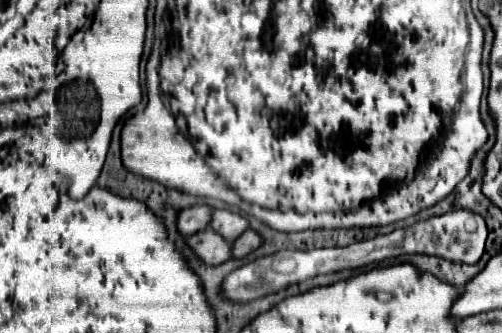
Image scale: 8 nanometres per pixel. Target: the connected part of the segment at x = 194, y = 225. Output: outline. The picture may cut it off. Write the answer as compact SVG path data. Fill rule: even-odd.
M193 205L189 209L183 209L177 221L179 231L183 235L193 235L197 231L203 231L211 221L211 213L213 213L213 207L209 205Z

